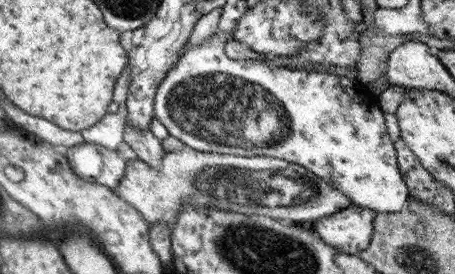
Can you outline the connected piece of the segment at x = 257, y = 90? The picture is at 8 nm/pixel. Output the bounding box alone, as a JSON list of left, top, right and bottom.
[154,27,408,213]

